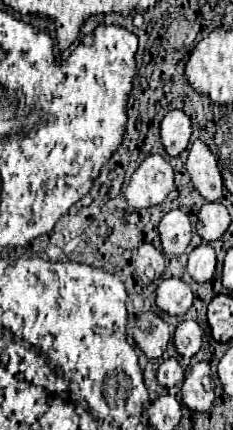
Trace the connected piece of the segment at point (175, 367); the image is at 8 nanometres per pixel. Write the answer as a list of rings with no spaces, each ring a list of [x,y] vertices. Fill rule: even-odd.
[[[165,359],[159,369],[157,369],[157,381],[163,385],[163,387],[173,387],[177,383],[181,383],[185,377],[183,373],[183,367],[179,365],[177,359]]]

